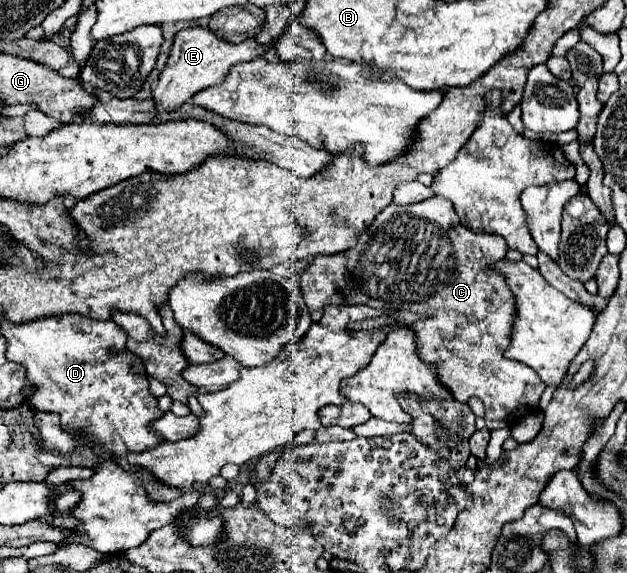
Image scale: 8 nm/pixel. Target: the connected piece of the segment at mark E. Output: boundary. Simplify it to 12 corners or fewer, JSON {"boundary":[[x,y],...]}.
{"boundary":[[207,27],[175,35],[153,87],[157,113],[219,85],[235,63],[265,53]]}

